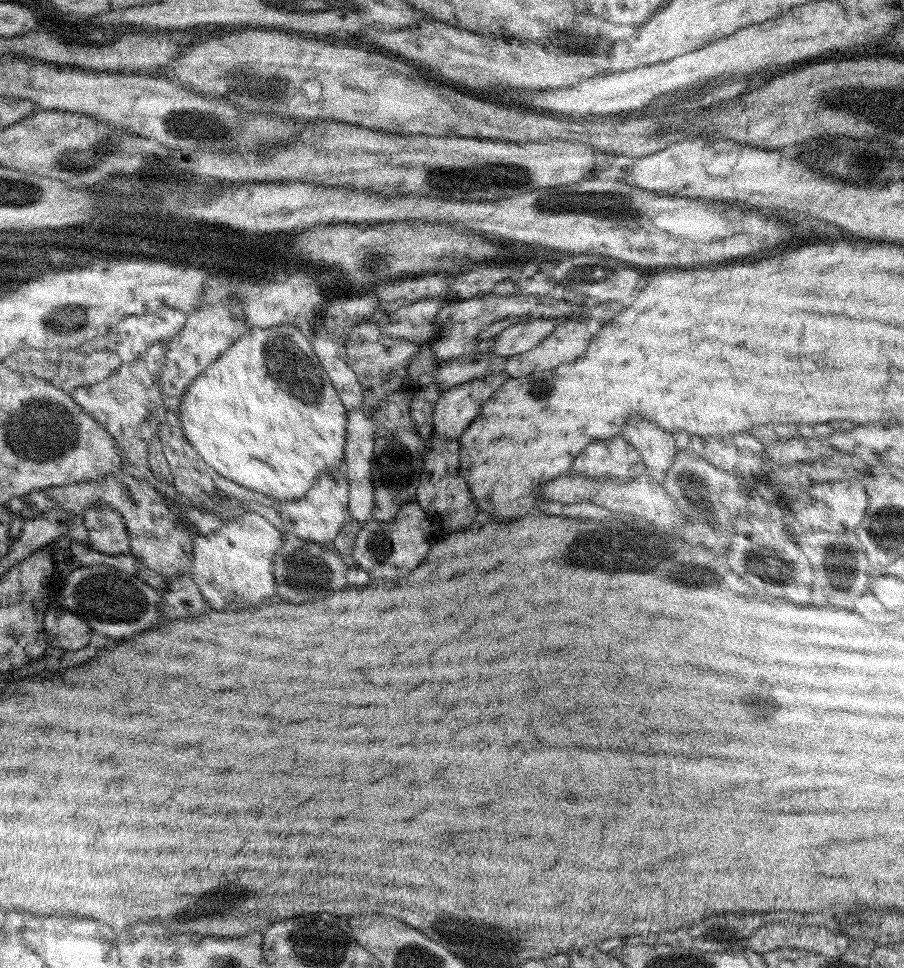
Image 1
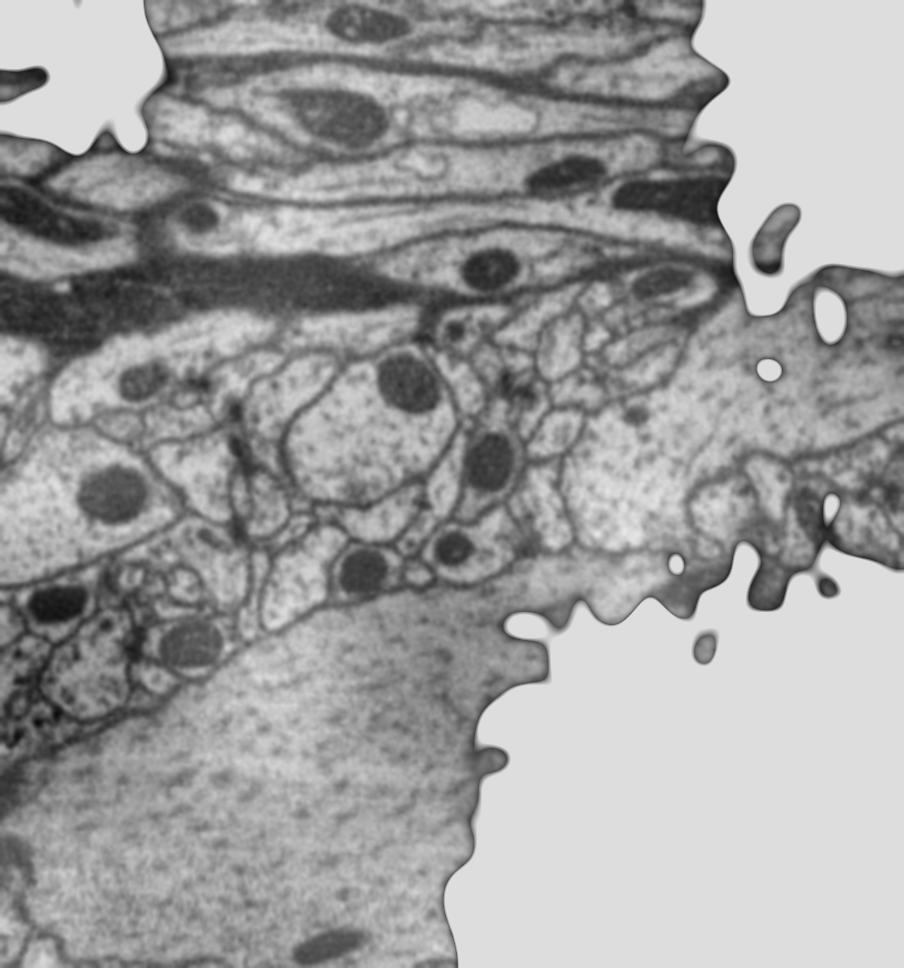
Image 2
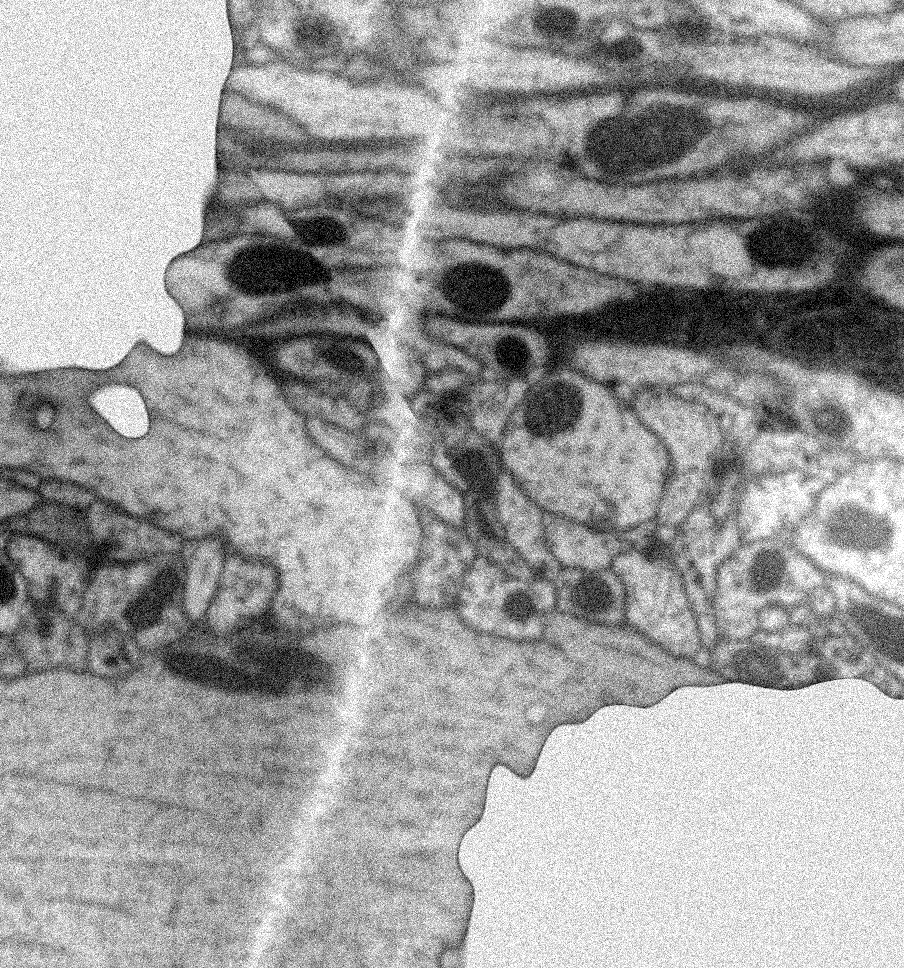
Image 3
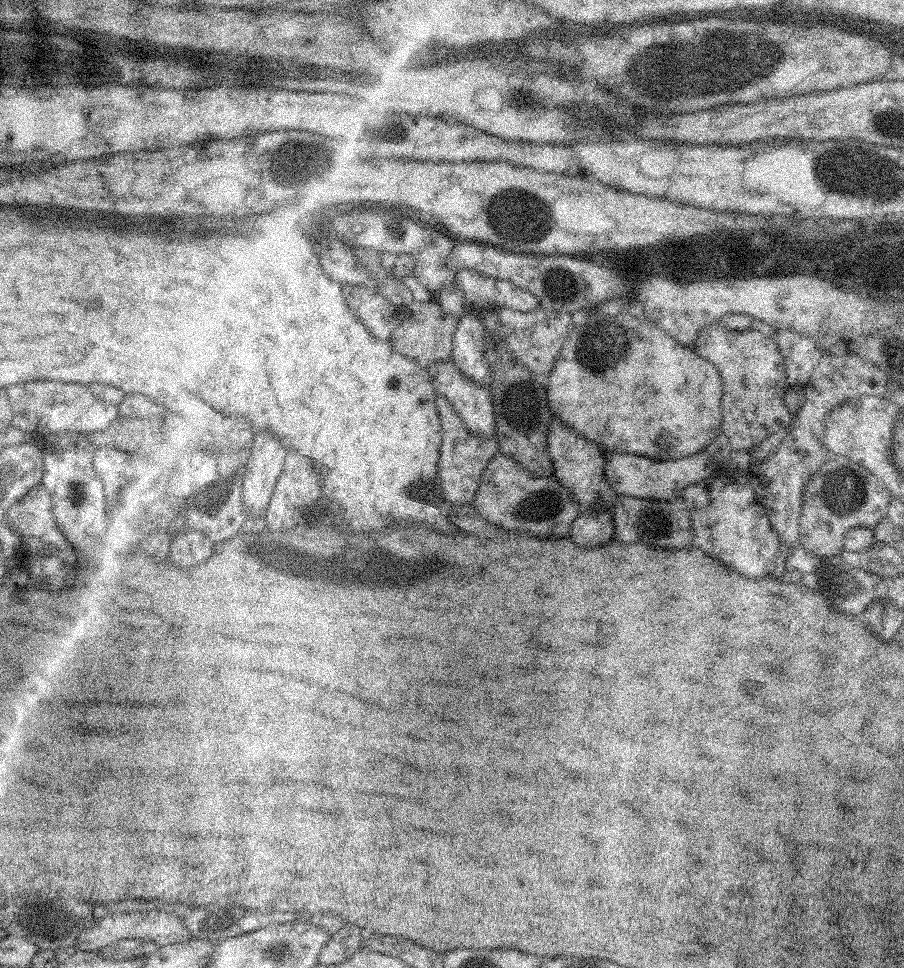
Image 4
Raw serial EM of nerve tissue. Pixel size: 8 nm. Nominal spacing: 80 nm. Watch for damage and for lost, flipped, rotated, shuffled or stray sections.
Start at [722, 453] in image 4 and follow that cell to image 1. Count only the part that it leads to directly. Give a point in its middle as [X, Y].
[315, 522]

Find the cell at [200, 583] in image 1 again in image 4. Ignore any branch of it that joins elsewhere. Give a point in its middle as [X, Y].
[730, 524]

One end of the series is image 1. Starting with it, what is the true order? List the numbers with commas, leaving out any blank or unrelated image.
1, 2, 3, 4

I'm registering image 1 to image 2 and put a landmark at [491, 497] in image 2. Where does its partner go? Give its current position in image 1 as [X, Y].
[406, 495]

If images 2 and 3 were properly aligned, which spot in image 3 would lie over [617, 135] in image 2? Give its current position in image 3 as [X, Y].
[350, 172]

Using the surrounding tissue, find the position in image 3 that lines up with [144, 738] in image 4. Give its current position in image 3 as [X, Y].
[70, 846]

